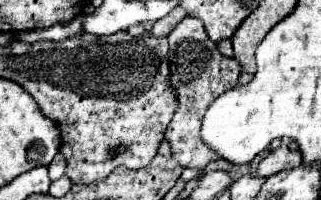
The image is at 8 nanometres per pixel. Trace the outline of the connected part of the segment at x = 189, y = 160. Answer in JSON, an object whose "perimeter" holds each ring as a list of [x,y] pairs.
{"perimeter":[[[194,17],[182,19],[176,25],[176,29],[168,35],[168,41],[170,41],[168,57],[170,57],[170,69],[172,69],[172,87],[178,91],[178,99],[180,99],[180,107],[176,115],[172,117],[164,135],[166,141],[170,141],[172,145],[172,155],[176,157],[176,161],[180,161],[182,167],[204,169],[210,161],[222,161],[222,170],[231,171],[234,168],[231,163],[222,159],[217,153],[212,153],[212,149],[208,149],[202,143],[200,125],[202,125],[204,113],[208,111],[208,105],[212,105],[212,101],[220,97],[220,93],[238,85],[240,63],[232,57],[224,57],[218,51],[216,43],[208,39],[202,21]]]}

